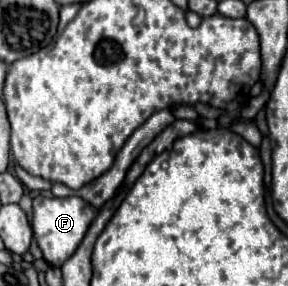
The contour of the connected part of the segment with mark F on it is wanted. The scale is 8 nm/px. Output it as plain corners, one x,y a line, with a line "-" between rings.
67,196
67,198
33,198
33,232
37,238
37,244
43,252
43,258
51,266
61,266
81,244
89,224
93,222
97,210
91,208
83,198
79,196

